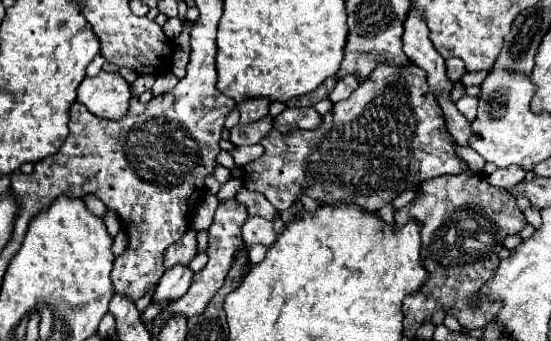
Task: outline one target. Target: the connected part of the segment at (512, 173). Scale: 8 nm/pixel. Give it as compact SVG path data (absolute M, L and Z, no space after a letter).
M510 166L506 170L496 170L492 172L486 180L496 186L496 188L504 188L504 190L512 190L516 184L520 184L524 180L526 172L522 168L516 168L516 166Z

